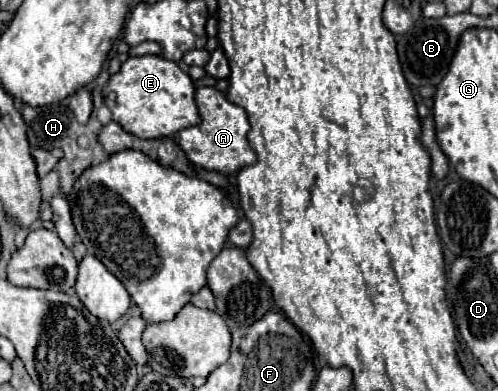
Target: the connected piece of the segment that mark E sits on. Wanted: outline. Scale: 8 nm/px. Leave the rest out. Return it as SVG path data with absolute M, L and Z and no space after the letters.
M154 54L128 58L120 70L110 76L104 88L104 104L110 108L112 120L138 138L174 136L182 128L200 122L192 78L176 62Z

